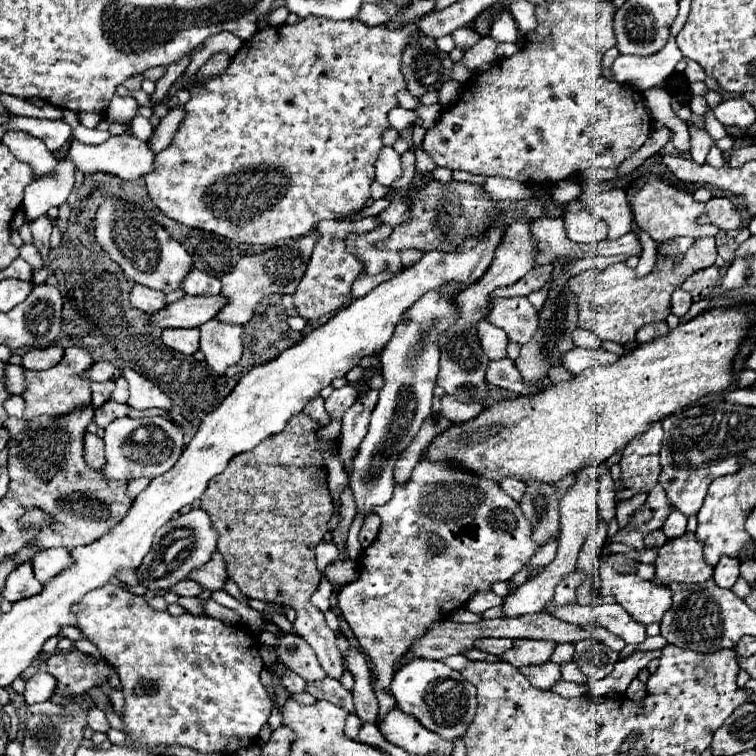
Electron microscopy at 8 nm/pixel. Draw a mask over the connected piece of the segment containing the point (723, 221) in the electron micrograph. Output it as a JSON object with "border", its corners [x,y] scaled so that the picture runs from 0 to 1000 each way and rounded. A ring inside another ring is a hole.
{"border":[[[942,262],[923,288],[923,296],[947,296],[952,304],[979,304],[984,288],[963,262]]]}

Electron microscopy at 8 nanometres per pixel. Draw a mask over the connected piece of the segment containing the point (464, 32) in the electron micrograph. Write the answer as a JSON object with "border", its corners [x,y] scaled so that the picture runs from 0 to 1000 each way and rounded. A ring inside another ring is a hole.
{"border":[[[606,37],[595,48],[601,50],[603,63],[608,63],[608,66],[619,66],[622,61],[627,61],[635,53],[635,45],[627,42],[624,37]]]}

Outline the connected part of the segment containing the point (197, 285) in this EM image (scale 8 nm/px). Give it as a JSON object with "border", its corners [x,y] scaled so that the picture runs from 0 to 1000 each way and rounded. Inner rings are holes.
{"border":[[[254,354],[246,368],[241,370],[241,384],[251,392],[267,392],[267,389],[288,389],[291,386],[291,370],[278,368],[275,362]]]}

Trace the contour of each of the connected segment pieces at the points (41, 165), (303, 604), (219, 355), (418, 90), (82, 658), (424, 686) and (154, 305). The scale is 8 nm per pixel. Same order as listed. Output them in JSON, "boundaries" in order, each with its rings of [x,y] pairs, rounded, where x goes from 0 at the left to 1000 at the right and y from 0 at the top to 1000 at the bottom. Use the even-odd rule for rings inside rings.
{"boundaries":[[[[11,172],[3,180],[3,190],[8,190],[24,212],[37,214],[42,220],[45,235],[53,235],[56,230],[66,230],[66,225],[71,225],[71,220],[77,217],[74,206],[58,193],[56,185],[29,172]]],[[[402,545],[381,556],[378,566],[352,582],[347,582],[336,595],[315,601],[288,632],[278,635],[278,643],[267,653],[267,672],[278,680],[283,701],[288,704],[288,730],[296,735],[302,749],[302,762],[315,772],[315,778],[328,788],[347,796],[362,796],[389,804],[392,825],[389,833],[399,841],[431,889],[431,894],[450,899],[455,892],[452,870],[444,860],[444,836],[431,828],[429,812],[410,799],[410,788],[423,772],[423,757],[418,751],[415,725],[434,704],[434,688],[439,685],[439,656],[434,651],[434,619],[426,598],[447,598],[447,582],[429,582],[421,577],[426,563],[405,550]]],[[[283,421],[265,434],[265,463],[275,484],[288,495],[296,495],[302,484],[310,484],[320,474],[320,460],[317,429],[302,429]]],[[[571,50],[548,53],[532,74],[532,98],[540,108],[540,122],[556,130],[563,122],[582,119],[587,108],[598,106],[598,85],[595,74],[582,69]]],[[[101,860],[74,862],[63,870],[63,889],[77,899],[74,918],[101,921],[111,918],[124,907],[143,902],[148,881],[140,873],[130,873],[119,865]]],[[[550,870],[534,878],[529,886],[524,886],[516,913],[534,944],[542,944],[561,963],[582,971],[590,979],[611,976],[630,944],[630,910],[616,902],[606,886],[593,884],[582,873]]],[[[177,378],[177,384],[172,386],[172,399],[175,405],[196,413],[196,415],[204,415],[214,407],[220,407],[220,397],[217,397],[217,386],[209,386],[209,384],[198,384],[193,378]]]]}

